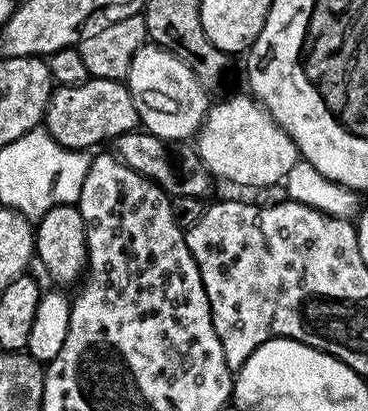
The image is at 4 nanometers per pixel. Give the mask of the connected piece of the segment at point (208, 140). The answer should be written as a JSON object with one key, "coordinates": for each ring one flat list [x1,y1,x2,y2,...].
{"coordinates":[[230,95,207,110,202,130,196,136,196,150,215,180,227,179,238,187,270,187,273,183,281,184,292,165,300,162,298,146,257,99,246,95]]}

